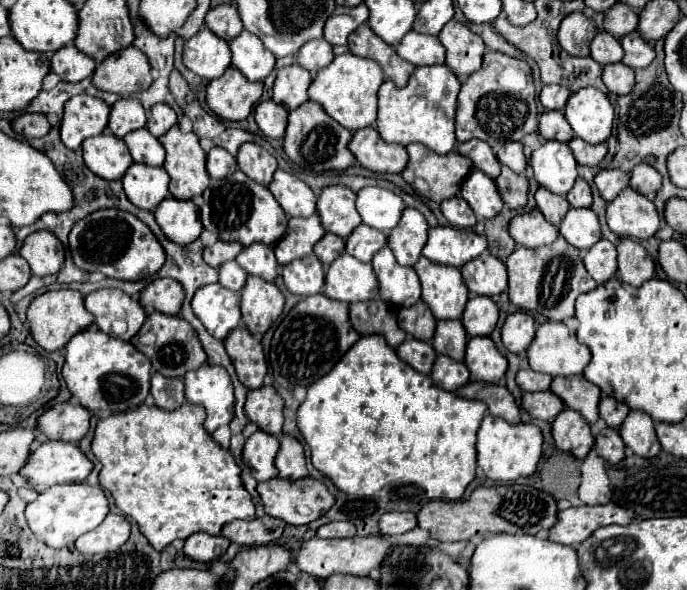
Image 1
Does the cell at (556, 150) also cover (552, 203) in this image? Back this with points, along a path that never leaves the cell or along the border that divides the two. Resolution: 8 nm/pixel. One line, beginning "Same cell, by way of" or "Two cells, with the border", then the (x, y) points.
Two cells, with the border (540, 185), (545, 186), (554, 194), (559, 194), (560, 196), (567, 197)

